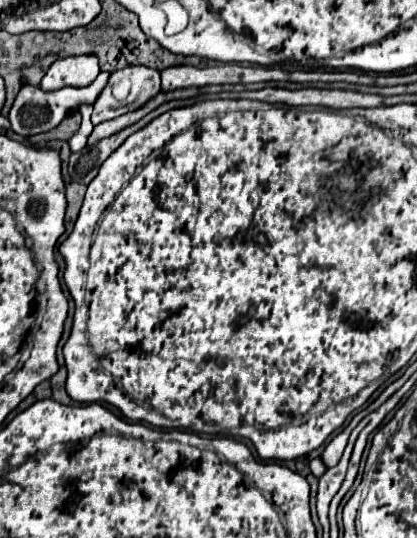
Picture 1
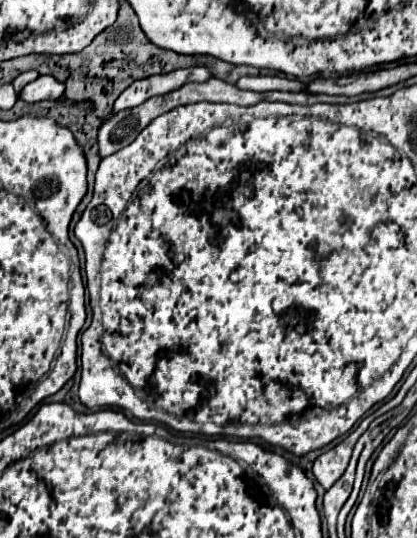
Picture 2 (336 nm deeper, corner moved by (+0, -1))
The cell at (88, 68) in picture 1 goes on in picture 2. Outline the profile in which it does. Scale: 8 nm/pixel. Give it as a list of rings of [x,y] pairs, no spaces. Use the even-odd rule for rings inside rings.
[[[39,75],[35,81],[25,85],[19,93],[21,101],[27,103],[37,103],[37,101],[55,101],[63,95],[65,85],[61,85],[55,77],[49,75]]]

